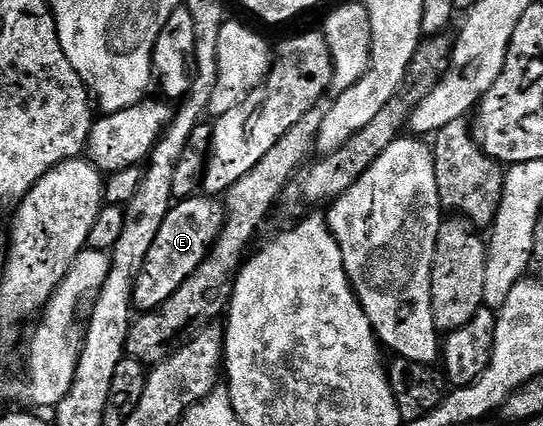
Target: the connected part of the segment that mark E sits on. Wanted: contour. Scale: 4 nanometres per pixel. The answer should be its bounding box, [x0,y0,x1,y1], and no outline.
[134,193,226,312]

